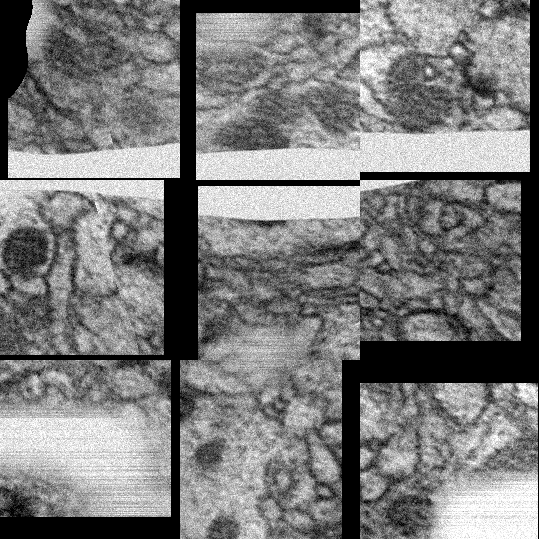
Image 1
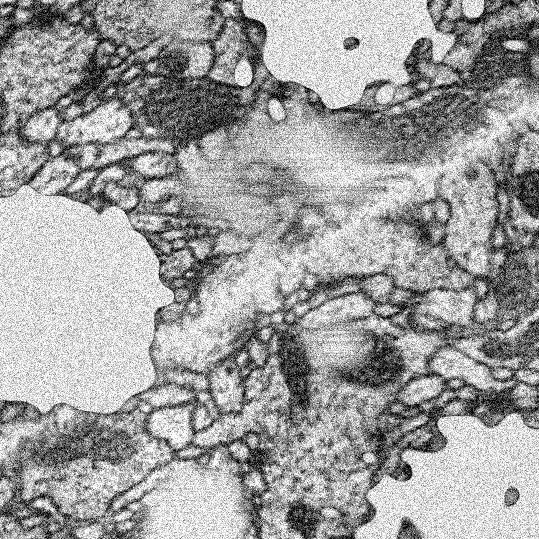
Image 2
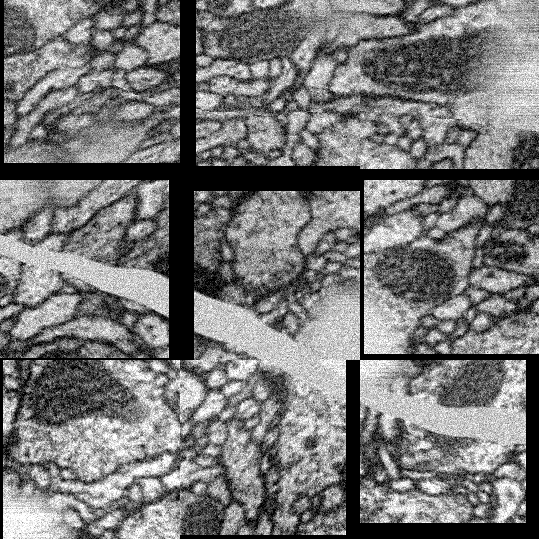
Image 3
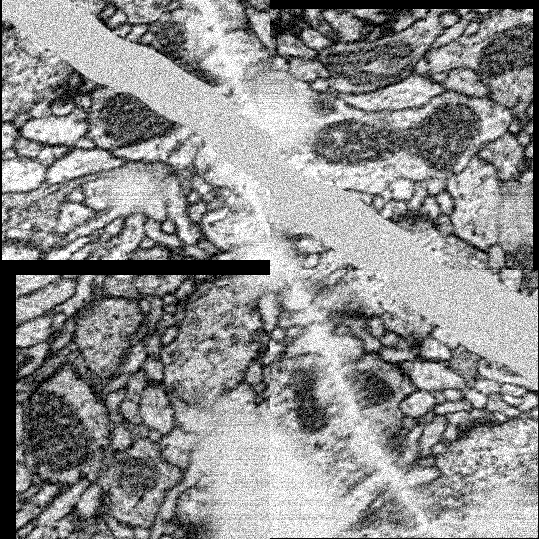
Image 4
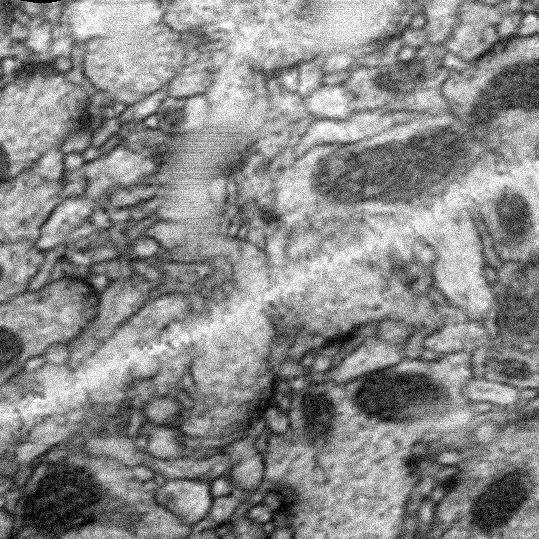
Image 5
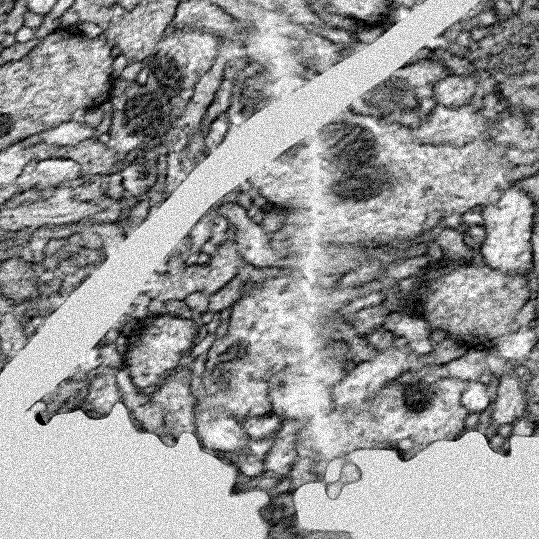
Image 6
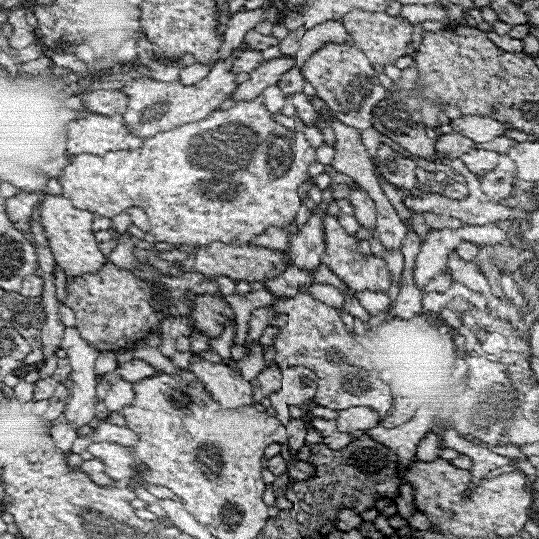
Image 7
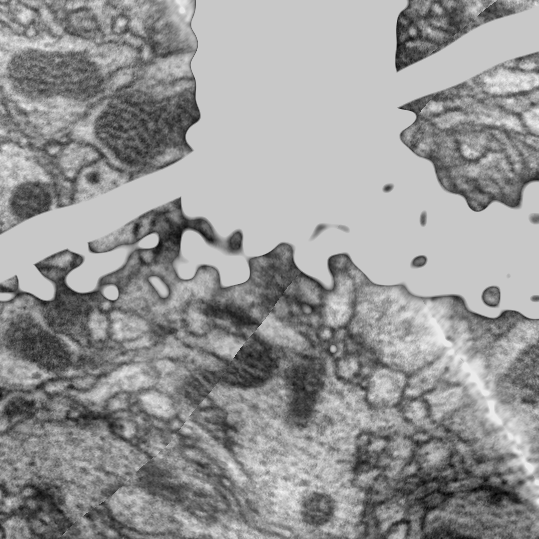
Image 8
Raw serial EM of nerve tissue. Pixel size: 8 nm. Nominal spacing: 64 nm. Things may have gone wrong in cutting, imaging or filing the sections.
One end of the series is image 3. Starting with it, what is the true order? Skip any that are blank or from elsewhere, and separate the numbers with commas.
3, 5, 2, 8, 4, 1, 6, 7

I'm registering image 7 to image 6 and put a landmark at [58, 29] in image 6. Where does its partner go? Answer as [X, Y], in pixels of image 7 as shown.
[467, 24]

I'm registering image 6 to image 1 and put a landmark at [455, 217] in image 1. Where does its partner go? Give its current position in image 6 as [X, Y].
[108, 187]

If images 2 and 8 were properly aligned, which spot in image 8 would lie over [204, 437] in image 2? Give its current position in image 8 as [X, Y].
[414, 428]

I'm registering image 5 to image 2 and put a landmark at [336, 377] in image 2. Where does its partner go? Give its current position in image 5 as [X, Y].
[371, 422]

